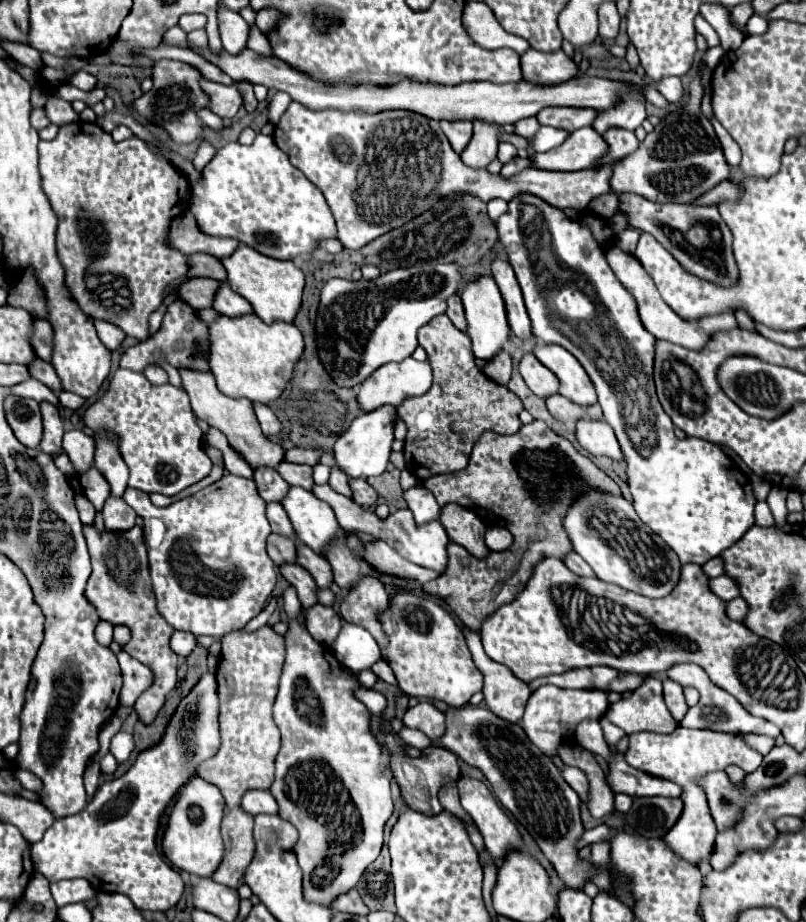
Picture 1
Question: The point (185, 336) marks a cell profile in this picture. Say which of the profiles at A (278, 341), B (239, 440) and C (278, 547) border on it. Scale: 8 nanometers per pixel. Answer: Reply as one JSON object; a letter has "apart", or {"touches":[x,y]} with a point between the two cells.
{"A":{"touches":[208,348]},"B":{"touches":[194,369]},"C":"apart"}

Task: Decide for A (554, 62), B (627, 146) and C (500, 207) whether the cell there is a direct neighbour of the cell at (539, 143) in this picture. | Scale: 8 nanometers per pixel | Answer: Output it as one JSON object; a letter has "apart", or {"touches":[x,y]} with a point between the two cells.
{"A":"apart","B":"apart","C":"apart"}

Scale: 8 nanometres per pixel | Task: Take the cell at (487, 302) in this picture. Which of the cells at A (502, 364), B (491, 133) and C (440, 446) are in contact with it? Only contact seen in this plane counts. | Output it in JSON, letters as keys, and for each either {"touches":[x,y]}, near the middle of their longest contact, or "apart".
{"A":{"touches":[496,353]},"B":"apart","C":{"touches":[470,344]}}

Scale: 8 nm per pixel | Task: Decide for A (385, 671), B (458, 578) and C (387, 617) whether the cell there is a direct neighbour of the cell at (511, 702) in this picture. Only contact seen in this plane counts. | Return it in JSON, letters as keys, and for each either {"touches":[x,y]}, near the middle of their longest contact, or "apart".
{"A":"apart","B":{"touches":[470,628]},"C":{"touches":[472,657]}}

